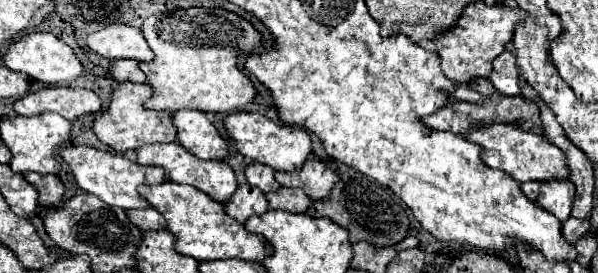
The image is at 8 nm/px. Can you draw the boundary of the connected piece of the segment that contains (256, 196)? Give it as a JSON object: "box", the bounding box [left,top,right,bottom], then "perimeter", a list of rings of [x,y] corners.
{"box":[224,183,268,223],"perimeter":[[[244,183],[244,185],[238,185],[238,189],[230,197],[230,201],[224,203],[224,209],[226,209],[226,215],[244,223],[250,215],[266,213],[268,201],[260,189],[254,189],[252,185]]]}

